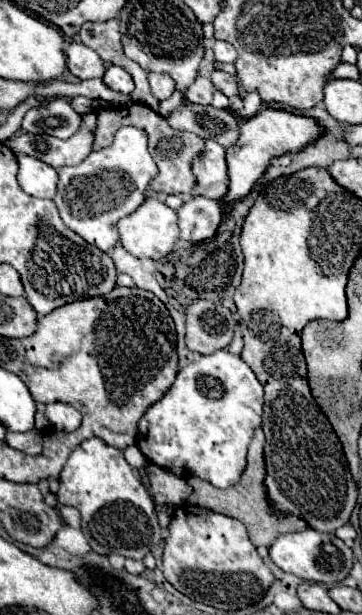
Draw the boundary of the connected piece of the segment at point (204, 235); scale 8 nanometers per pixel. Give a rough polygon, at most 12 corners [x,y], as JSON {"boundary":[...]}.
{"boundary":[[194,196],[178,210],[180,240],[212,238],[224,206]]}

